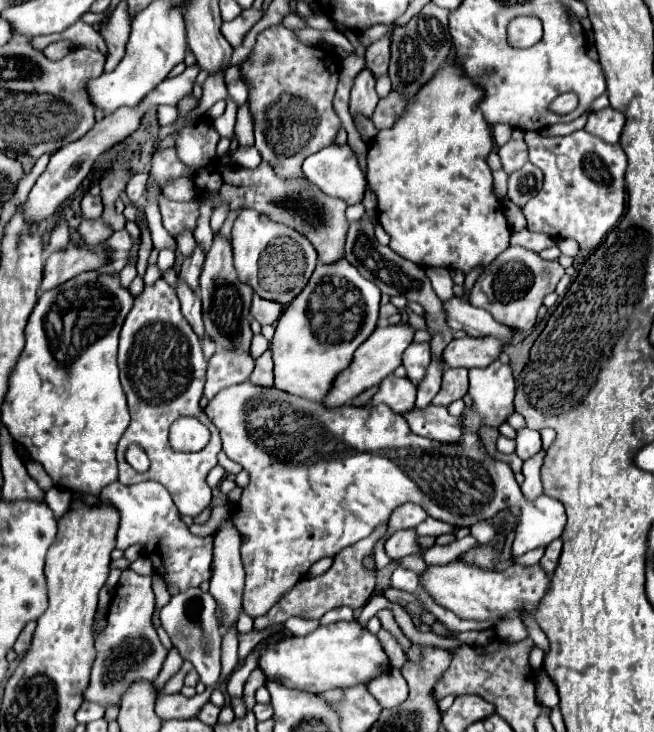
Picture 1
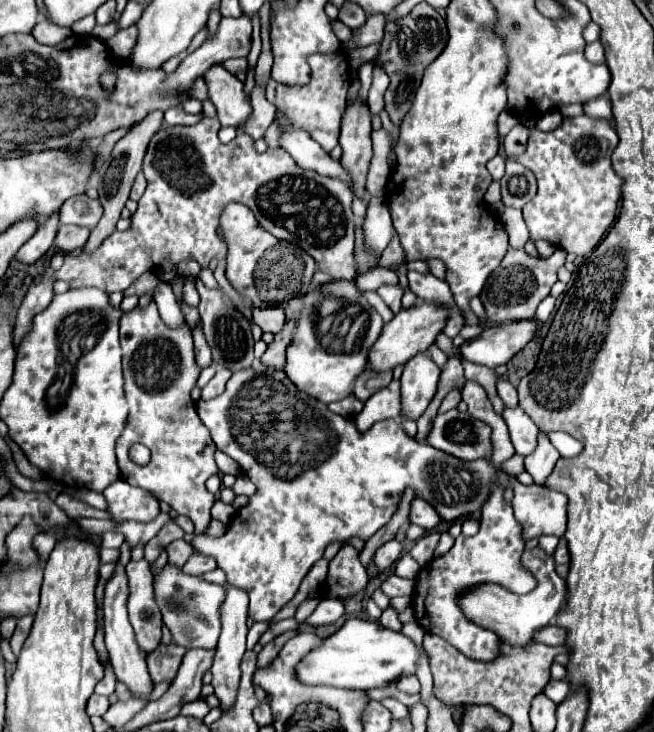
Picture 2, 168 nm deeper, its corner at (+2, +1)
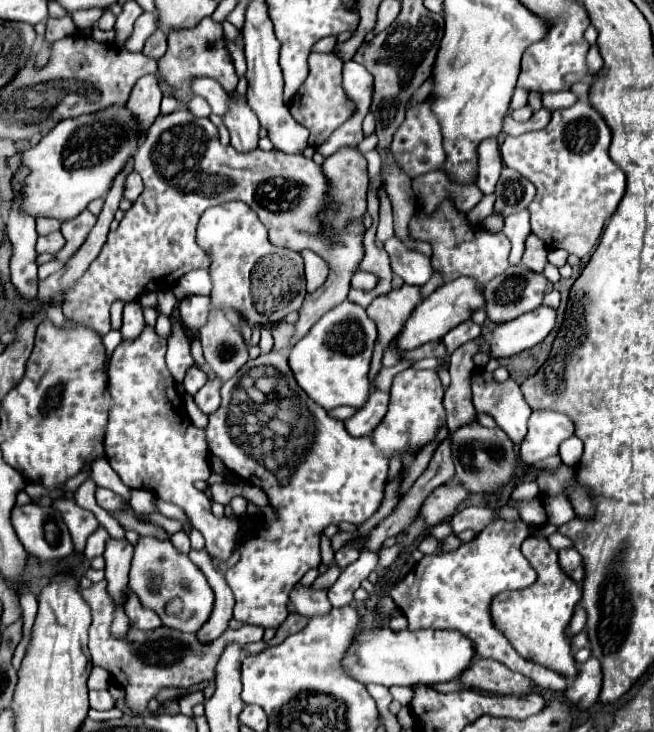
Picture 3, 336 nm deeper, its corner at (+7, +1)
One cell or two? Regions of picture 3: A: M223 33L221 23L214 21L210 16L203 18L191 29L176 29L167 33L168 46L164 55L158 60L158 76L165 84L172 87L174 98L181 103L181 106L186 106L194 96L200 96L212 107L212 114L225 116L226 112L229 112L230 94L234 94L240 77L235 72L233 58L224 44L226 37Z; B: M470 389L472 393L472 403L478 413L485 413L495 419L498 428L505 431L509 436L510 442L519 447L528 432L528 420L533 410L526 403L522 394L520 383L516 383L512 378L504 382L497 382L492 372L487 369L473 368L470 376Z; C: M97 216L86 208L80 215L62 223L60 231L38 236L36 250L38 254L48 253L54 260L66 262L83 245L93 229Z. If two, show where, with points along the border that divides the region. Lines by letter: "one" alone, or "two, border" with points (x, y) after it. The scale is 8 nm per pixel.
A: two, border (229, 94), (214, 78), (197, 77), (191, 83), (191, 90), (194, 95)
B: one
C: two, border (61, 230), (64, 245), (53, 255)

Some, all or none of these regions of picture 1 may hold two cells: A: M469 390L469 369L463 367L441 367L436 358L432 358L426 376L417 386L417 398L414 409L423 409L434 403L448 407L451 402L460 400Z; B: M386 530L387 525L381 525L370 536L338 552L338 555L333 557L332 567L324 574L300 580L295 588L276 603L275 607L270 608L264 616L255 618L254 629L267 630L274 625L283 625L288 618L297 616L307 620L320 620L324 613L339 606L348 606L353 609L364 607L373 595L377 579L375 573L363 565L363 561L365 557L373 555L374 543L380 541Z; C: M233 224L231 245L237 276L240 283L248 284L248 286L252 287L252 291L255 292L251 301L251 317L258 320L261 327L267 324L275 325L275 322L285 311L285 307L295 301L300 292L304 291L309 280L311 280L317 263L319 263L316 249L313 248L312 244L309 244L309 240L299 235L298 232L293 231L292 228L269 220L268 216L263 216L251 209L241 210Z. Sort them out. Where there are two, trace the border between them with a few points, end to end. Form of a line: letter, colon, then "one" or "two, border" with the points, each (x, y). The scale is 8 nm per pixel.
A: two, border (444, 368), (440, 378), (439, 389), (431, 399), (432, 402)
B: one
C: two, border (255, 295), (282, 303), (285, 306)

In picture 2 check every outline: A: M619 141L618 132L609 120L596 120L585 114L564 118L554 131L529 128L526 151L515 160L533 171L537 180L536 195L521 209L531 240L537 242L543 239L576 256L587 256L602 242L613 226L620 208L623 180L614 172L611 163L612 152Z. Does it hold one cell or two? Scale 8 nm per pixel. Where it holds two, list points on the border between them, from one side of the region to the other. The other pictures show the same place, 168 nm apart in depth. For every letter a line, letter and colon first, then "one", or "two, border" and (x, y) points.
A: one

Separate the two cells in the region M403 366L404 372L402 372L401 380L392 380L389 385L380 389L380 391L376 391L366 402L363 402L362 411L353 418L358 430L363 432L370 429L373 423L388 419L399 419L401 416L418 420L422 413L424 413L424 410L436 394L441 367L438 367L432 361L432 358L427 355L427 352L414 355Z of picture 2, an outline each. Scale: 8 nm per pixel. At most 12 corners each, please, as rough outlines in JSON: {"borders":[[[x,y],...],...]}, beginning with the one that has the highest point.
{"borders":[[[427,352],[403,365],[402,416],[418,420],[441,367]],[[401,380],[376,391],[353,418],[360,431],[402,416]]]}

